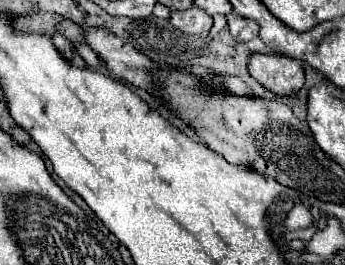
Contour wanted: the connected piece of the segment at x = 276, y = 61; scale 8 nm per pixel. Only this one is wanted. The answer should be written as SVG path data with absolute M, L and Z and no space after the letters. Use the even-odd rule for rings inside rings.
M254 54L250 76L278 96L296 96L304 86L302 62L278 54Z

